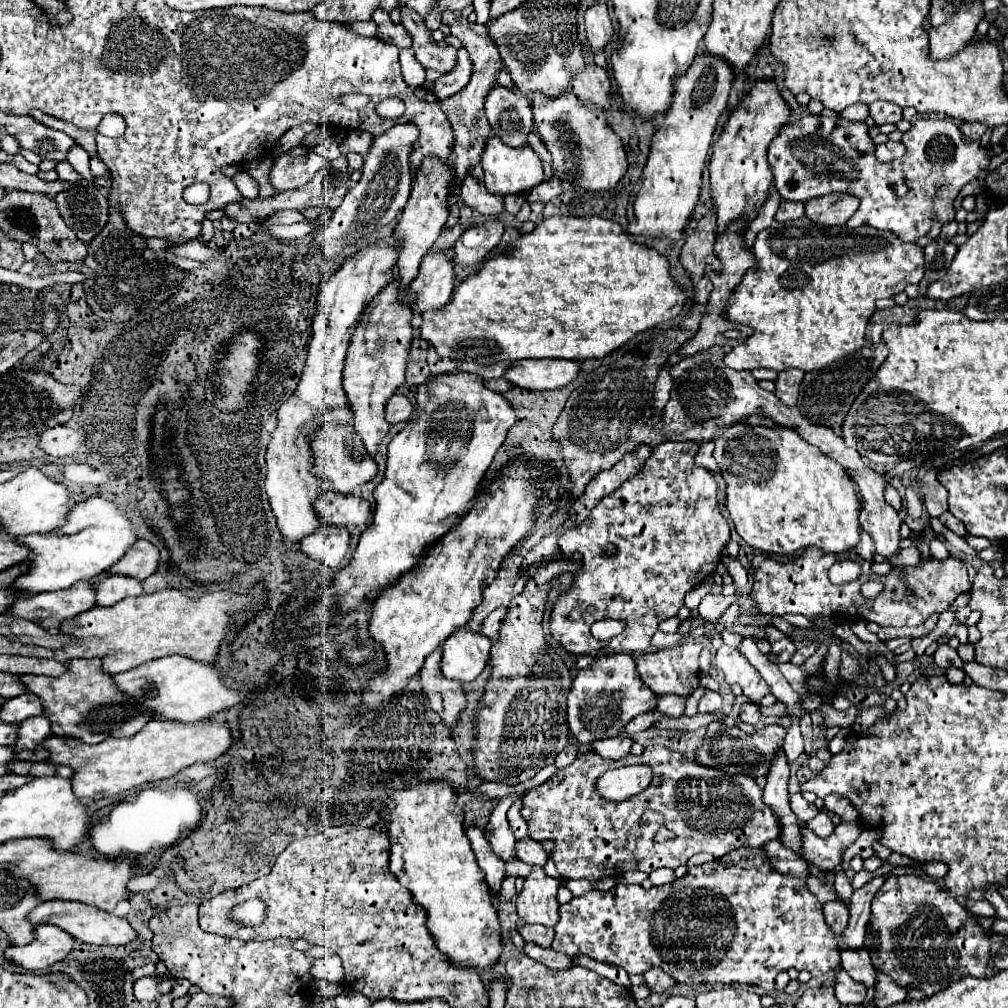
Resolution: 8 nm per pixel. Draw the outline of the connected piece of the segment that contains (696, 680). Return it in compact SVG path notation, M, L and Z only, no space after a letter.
M684 642L672 648L662 648L656 652L642 654L636 658L638 676L650 690L654 690L654 694L678 694L688 698L700 686L700 668L698 668L700 650L702 650L700 644Z

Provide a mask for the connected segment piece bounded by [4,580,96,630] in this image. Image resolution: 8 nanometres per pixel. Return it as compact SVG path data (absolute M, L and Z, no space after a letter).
M88 580L76 582L74 586L58 592L42 592L26 598L18 598L10 610L4 614L14 614L18 618L30 618L38 622L44 630L58 628L62 620L74 618L96 606L96 592Z

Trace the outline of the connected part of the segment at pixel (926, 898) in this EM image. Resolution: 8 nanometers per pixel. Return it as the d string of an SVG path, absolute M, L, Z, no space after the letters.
M912 874L888 876L884 886L874 896L870 928L878 934L878 938L872 940L868 936L866 942L878 942L880 946L878 950L870 952L874 968L888 974L902 988L918 988L926 996L932 996L964 976L986 978L986 956L990 960L990 938L986 936L984 928L972 916L968 916L966 908L954 896L950 896L948 890L932 880L922 880L920 876Z

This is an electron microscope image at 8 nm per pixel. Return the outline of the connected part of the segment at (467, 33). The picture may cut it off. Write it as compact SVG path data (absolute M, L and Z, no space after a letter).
M442 10L442 24L450 26L452 36L456 36L456 38L462 40L462 44L466 46L466 50L470 54L470 60L474 64L474 74L472 74L468 86L464 90L460 90L458 94L440 100L440 106L442 106L444 114L448 116L448 120L452 124L452 130L454 130L454 140L456 140L454 142L456 176L458 176L456 186L458 186L464 180L464 176L468 174L472 162L480 162L482 150L486 146L486 138L492 134L492 130L488 126L488 120L484 116L484 98L494 88L494 84L496 84L496 72L500 72L504 68L504 64L502 64L500 56L498 56L496 44L488 36L488 28L486 26L468 22L462 14L454 14L452 10Z

